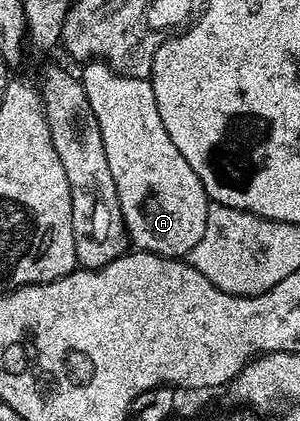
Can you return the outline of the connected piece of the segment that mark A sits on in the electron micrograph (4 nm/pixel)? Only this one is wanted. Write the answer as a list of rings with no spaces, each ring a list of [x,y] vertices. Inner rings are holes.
[[[97,60],[87,61],[83,66],[80,81],[93,115],[96,116],[96,124],[100,124],[104,156],[108,156],[108,168],[111,169],[112,180],[116,184],[116,196],[120,202],[129,245],[138,252],[160,254],[163,258],[185,259],[192,248],[200,244],[200,236],[204,236],[208,208],[212,203],[206,196],[204,184],[200,184],[200,176],[196,176],[196,172],[192,172],[192,164],[180,156],[180,148],[172,144],[172,136],[168,136],[168,128],[164,128],[164,120],[160,120],[153,81],[118,74],[104,68],[103,63]]]

